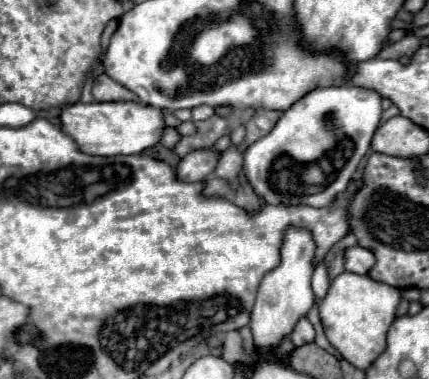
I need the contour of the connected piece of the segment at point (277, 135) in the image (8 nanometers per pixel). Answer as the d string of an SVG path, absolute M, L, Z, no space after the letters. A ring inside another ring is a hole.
M317 87L301 97L295 105L291 105L273 131L253 145L247 147L243 169L239 179L245 179L253 191L263 199L267 205L311 205L311 207L327 207L335 203L335 197L343 193L363 159L369 151L371 137L381 121L381 95L371 89L357 89L357 87Z

